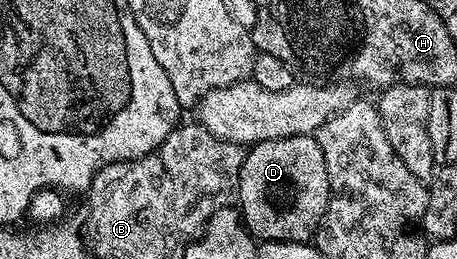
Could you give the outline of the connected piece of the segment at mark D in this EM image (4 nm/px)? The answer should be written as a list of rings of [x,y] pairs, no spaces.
[[[314,135],[261,141],[244,154],[237,207],[256,240],[311,243],[323,223],[330,200],[329,169],[325,169],[325,153],[321,153],[321,145]]]

